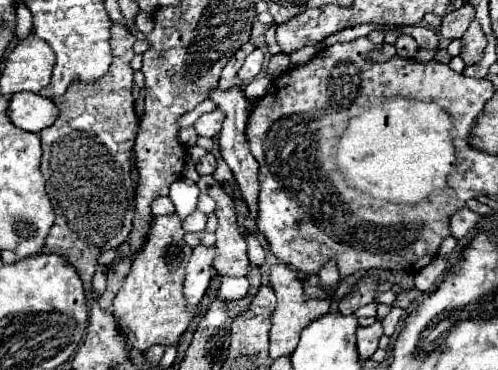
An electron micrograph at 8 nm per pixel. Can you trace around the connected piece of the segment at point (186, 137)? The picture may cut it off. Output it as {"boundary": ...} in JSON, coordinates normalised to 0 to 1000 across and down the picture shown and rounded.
{"boundary":[[[388,341],[363,351],[359,362],[359,378],[365,381],[363,386],[373,403],[392,395],[398,370],[400,365]]]}

